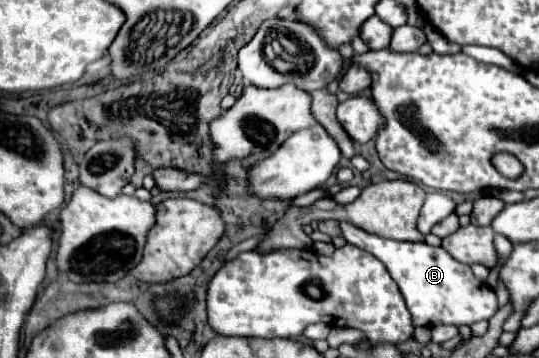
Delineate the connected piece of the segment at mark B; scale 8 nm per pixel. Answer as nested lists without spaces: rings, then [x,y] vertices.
[[[343,221],[341,223],[343,237],[357,245],[359,249],[369,251],[375,255],[391,273],[393,281],[399,285],[399,291],[407,303],[407,309],[413,317],[415,327],[435,327],[435,325],[473,325],[483,319],[491,319],[497,309],[499,301],[491,287],[487,287],[483,281],[479,281],[471,267],[465,263],[459,263],[453,259],[443,247],[433,247],[425,241],[393,241],[383,239],[371,233],[365,233],[363,229]]]

